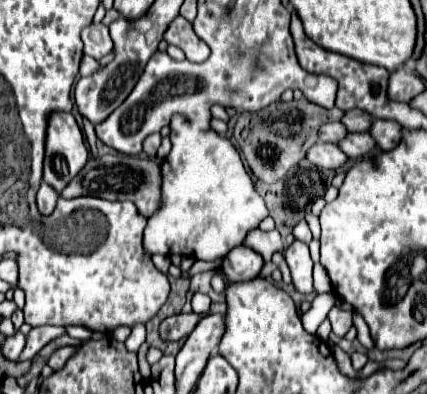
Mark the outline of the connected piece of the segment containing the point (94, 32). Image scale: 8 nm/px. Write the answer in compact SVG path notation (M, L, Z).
M92 23L82 31L84 41L84 55L90 55L94 59L102 59L112 51L112 37L108 31L108 25L104 23Z

